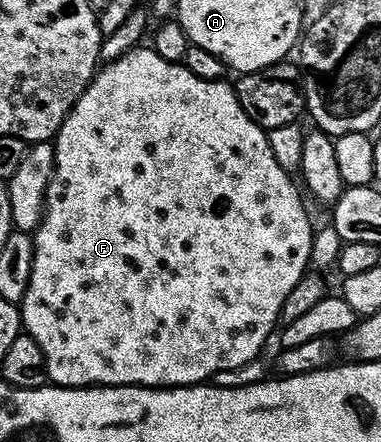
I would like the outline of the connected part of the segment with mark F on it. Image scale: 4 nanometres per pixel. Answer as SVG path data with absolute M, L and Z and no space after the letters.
M135 47L129 49L124 55L120 55L115 61L105 62L95 72L88 87L80 95L80 99L70 109L64 123L58 128L54 138L54 170L50 176L50 182L46 188L46 206L42 208L42 218L32 236L34 239L34 254L32 255L32 275L28 279L28 287L24 291L20 302L22 315L22 328L42 352L42 369L47 373L49 384L63 385L65 389L85 389L96 385L141 385L143 387L181 387L184 385L201 385L209 382L213 373L222 373L225 369L237 371L244 363L255 360L258 353L266 345L274 325L279 324L278 316L284 299L288 299L288 291L300 283L302 274L307 272L310 262L310 248L313 245L315 226L310 226L310 217L306 214L306 205L302 202L303 190L294 186L291 174L276 161L276 156L269 146L267 130L260 128L248 115L244 115L244 107L240 107L240 99L236 95L233 84L229 80L204 79L194 75L183 63L169 61L161 58L152 47Z

